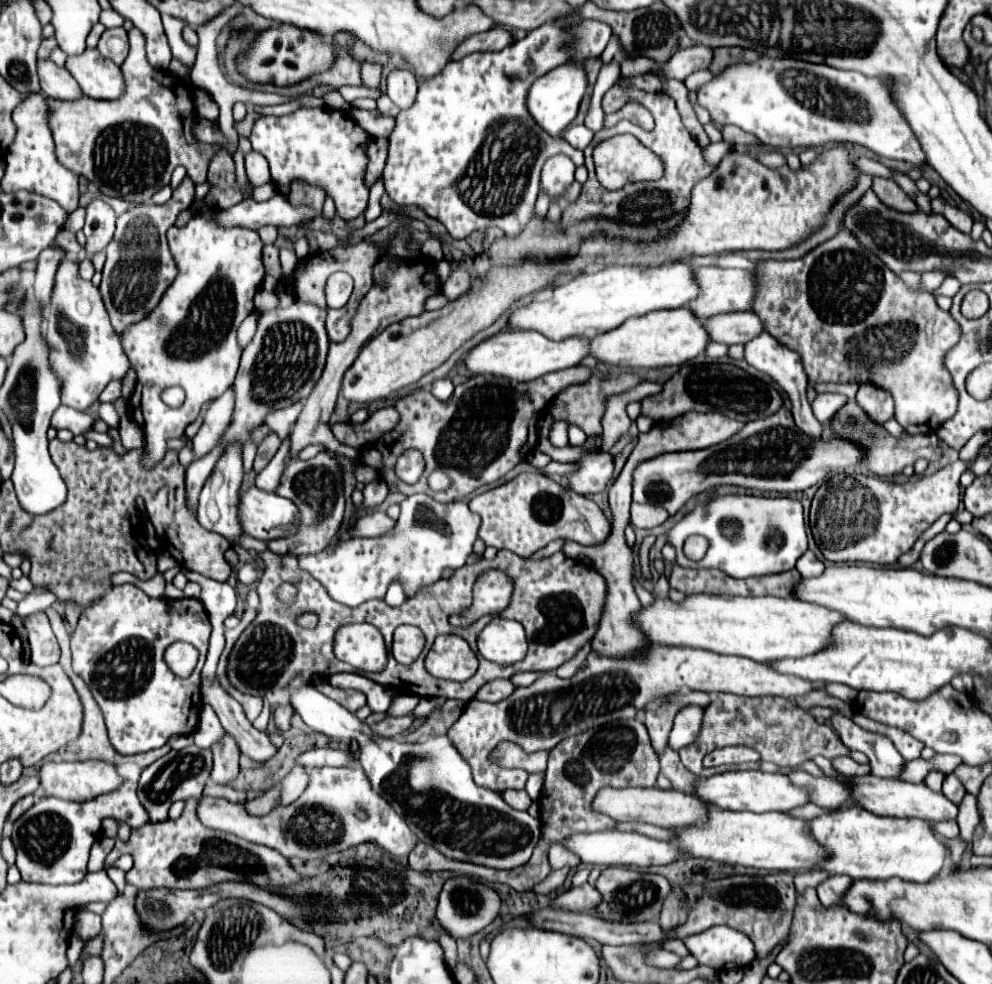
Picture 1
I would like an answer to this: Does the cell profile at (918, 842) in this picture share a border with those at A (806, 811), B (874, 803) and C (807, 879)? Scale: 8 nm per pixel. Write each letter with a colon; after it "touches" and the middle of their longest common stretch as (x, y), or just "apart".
A: touches (821, 815)
B: touches (894, 816)
C: touches (824, 871)

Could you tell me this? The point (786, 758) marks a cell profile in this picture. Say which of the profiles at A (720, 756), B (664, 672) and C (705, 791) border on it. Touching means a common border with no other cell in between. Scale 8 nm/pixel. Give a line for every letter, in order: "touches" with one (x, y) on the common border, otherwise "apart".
A: touches (731, 746)
B: touches (753, 696)
C: touches (712, 775)

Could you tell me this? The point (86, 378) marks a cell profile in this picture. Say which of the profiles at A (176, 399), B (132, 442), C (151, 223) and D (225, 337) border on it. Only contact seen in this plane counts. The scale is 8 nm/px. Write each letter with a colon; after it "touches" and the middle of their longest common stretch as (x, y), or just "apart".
A: apart
B: apart
C: touches (107, 313)
D: touches (124, 351)

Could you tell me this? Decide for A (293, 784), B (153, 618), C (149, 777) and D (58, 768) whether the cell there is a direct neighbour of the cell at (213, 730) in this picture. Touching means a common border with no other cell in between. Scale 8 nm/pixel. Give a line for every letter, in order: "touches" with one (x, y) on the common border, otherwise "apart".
A: apart
B: touches (198, 719)
C: touches (201, 747)
D: apart

